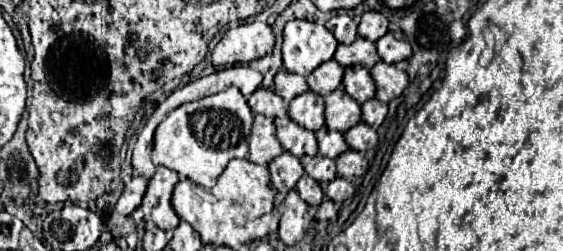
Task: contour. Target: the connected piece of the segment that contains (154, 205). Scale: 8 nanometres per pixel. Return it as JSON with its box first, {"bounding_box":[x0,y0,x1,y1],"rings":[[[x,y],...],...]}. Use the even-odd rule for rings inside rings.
{"bounding_box":[140,167,180,231],"rings":[[[156,167],[154,177],[148,181],[146,195],[140,209],[144,211],[144,221],[154,223],[162,231],[176,229],[180,219],[172,209],[172,189],[178,183],[178,173],[166,167]]]}

